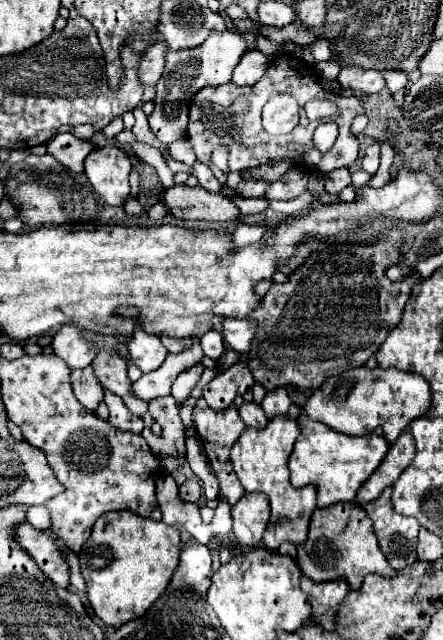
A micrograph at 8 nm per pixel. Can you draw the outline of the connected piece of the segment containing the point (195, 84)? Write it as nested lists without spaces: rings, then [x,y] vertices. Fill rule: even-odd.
[[[224,31],[224,33],[212,33],[202,45],[194,49],[168,53],[164,75],[156,83],[156,99],[154,99],[156,107],[148,117],[150,131],[156,135],[160,143],[170,145],[176,139],[186,137],[190,97],[194,97],[204,87],[218,87],[228,83],[232,69],[236,67],[244,51],[246,51],[246,41],[240,35]]]

